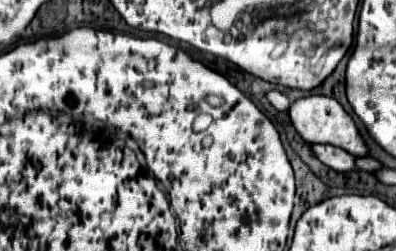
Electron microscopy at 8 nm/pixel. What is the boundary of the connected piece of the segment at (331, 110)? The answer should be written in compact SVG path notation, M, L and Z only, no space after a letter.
M326 95L300 97L300 99L296 99L290 105L288 115L290 115L290 121L292 121L294 129L298 131L298 135L306 143L330 143L330 145L342 147L344 151L348 151L352 155L368 155L366 143L360 137L354 121L352 121L352 117L344 111L344 107L334 97L326 97Z

